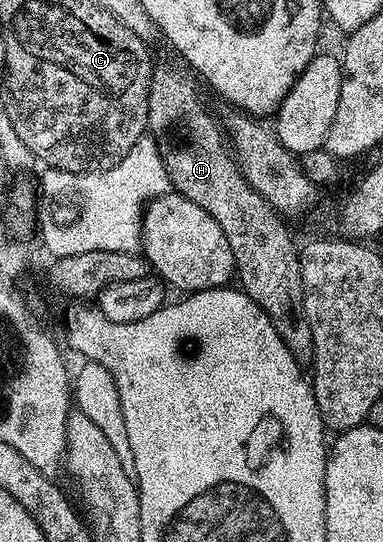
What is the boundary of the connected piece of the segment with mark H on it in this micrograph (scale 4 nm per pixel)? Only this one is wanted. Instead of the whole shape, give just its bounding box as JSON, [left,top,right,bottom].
[146,65,314,364]

